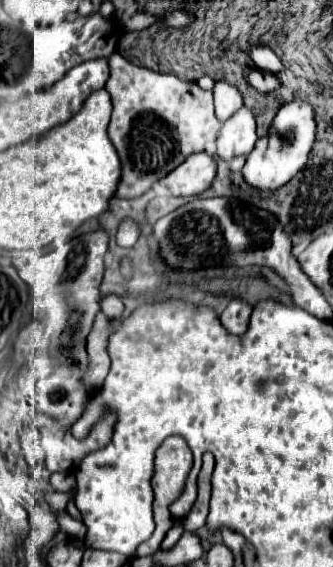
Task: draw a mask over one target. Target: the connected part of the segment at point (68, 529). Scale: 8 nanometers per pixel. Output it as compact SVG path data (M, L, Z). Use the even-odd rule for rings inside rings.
M62 512L58 514L57 522L59 523L63 532L68 536L83 539L86 534L86 526L80 520L72 518L67 512Z

